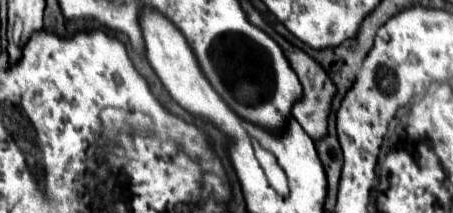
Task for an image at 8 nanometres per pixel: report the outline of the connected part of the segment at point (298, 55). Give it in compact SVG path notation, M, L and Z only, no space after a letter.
M281 46L285 56L289 58L293 70L297 72L301 84L303 84L303 98L301 102L297 102L293 106L293 118L303 126L303 130L317 142L321 140L323 136L327 136L327 118L329 118L329 112L331 112L331 102L337 94L337 86L335 82L329 78L329 74L323 70L323 66L313 60L311 56L307 56L301 48L295 48L295 46Z

